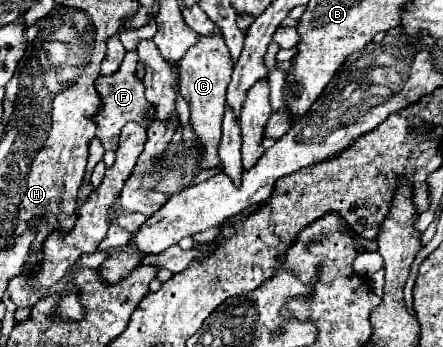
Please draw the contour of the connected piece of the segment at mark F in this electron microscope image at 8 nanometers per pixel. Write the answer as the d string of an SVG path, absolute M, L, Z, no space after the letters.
M128 51L124 57L124 63L120 65L120 71L116 71L116 75L110 77L98 77L96 79L96 91L100 95L100 109L94 115L94 123L96 123L96 137L100 139L100 143L104 145L104 149L112 149L116 151L118 147L118 139L120 139L120 131L128 121L134 123L142 123L146 119L146 113L150 109L150 103L144 97L144 83L142 79L136 75L138 69L138 53L136 51Z

